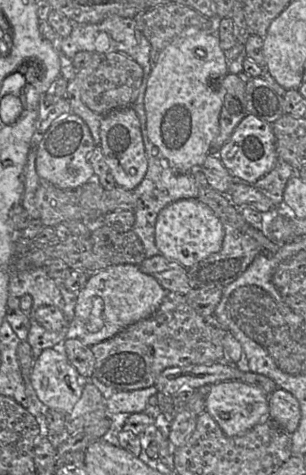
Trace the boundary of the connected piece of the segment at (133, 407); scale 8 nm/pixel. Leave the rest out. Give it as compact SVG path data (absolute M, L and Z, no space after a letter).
M94 376L88 379L89 382L101 392L106 407L112 414L134 414L144 412L149 397L159 392L154 386L132 391L115 390L106 386Z

